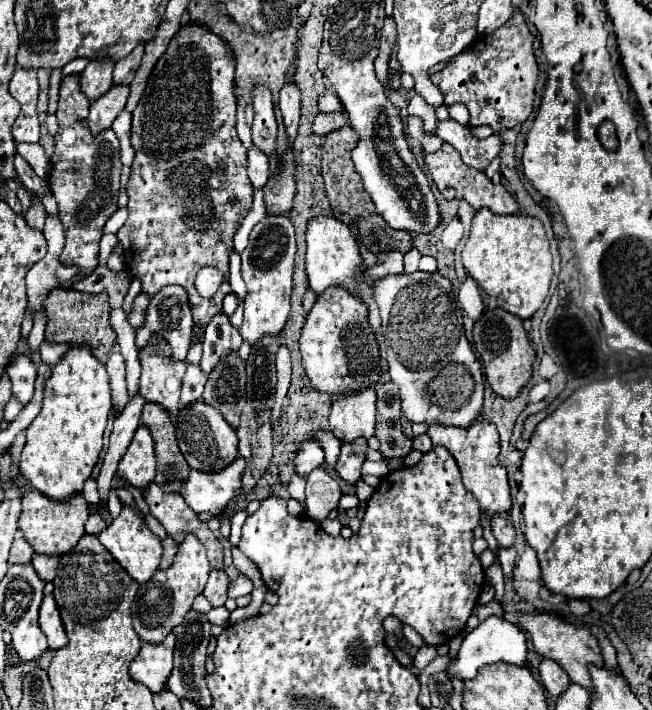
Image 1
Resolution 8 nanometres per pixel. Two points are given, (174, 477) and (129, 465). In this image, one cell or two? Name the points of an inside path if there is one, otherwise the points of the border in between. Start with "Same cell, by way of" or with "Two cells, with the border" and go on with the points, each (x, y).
Two cells, with the border (139, 427), (148, 428), (148, 430), (150, 430), (151, 432), (154, 441), (155, 457), (157, 460), (157, 474), (155, 477), (155, 483)

